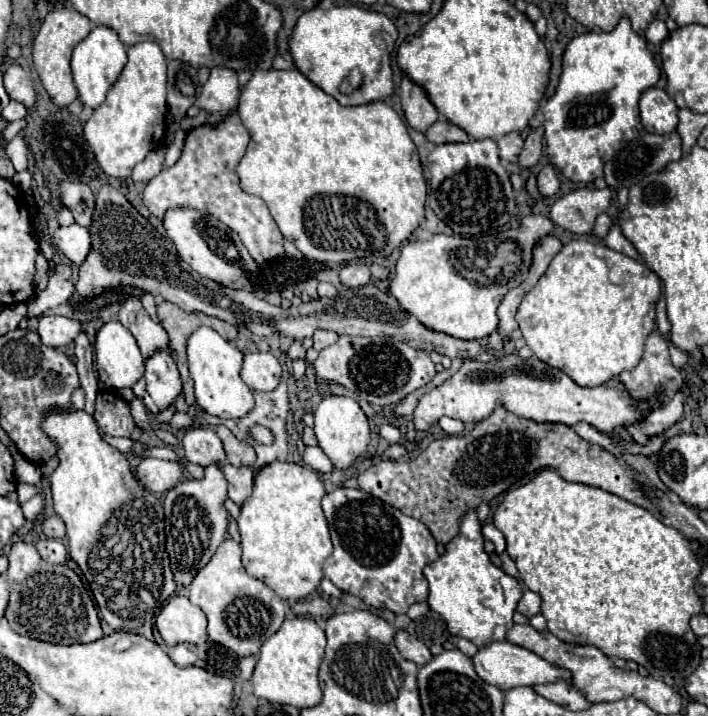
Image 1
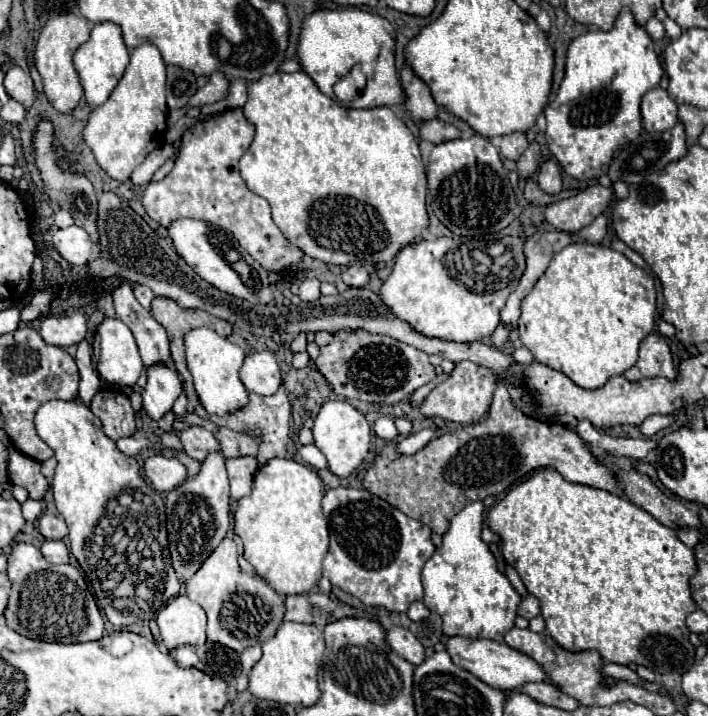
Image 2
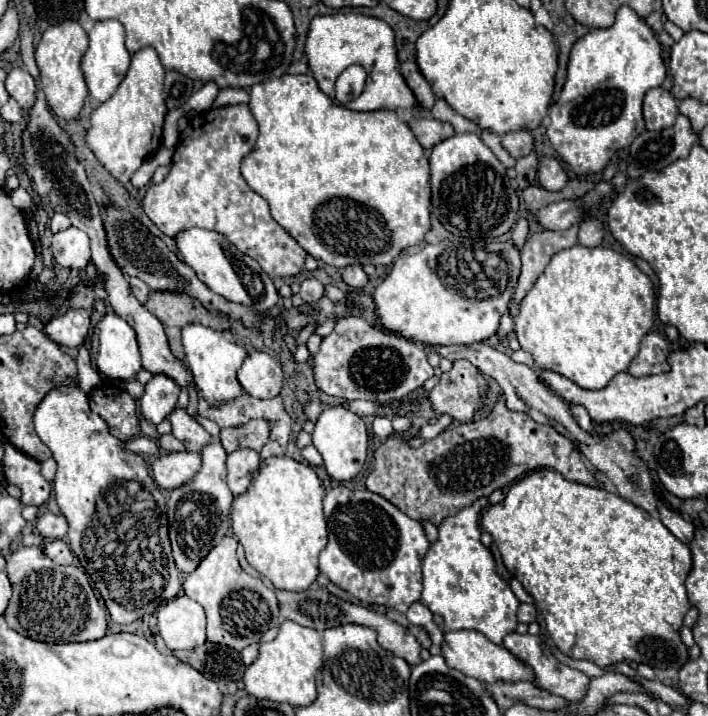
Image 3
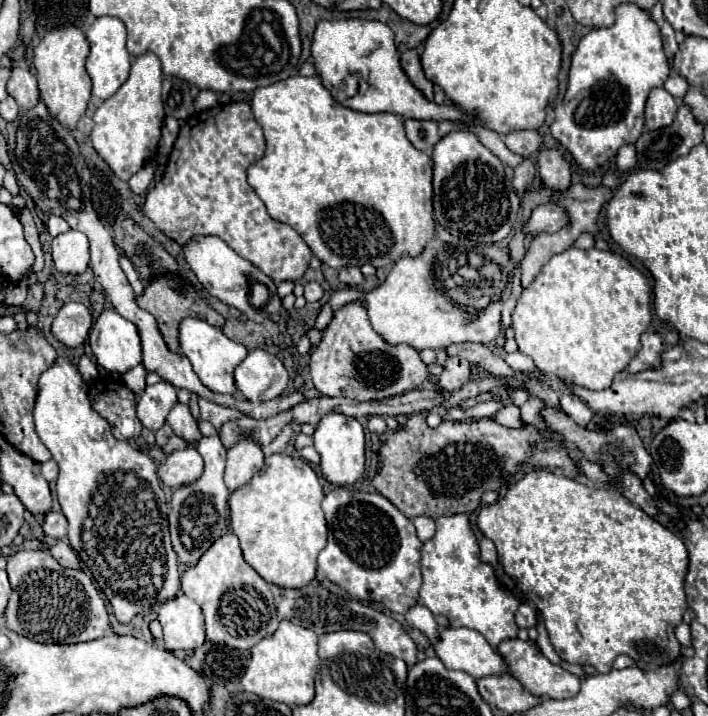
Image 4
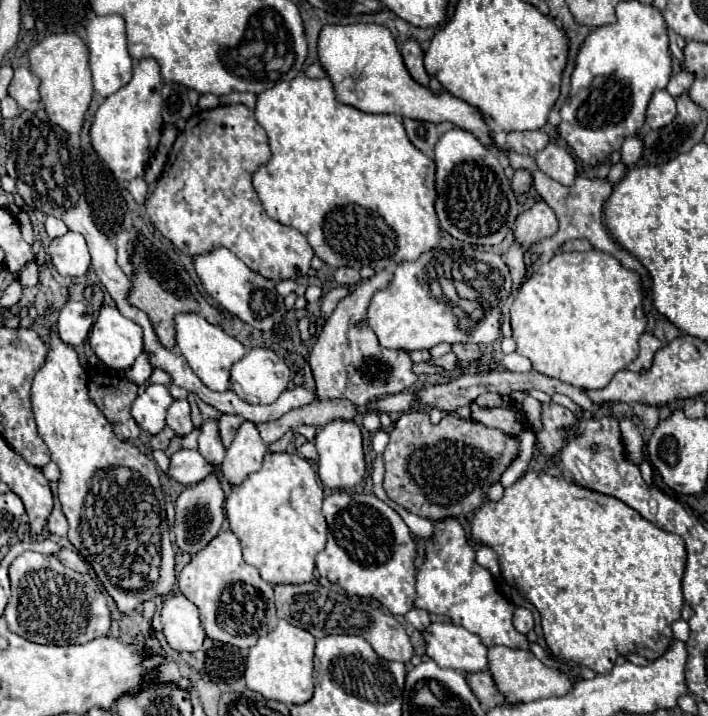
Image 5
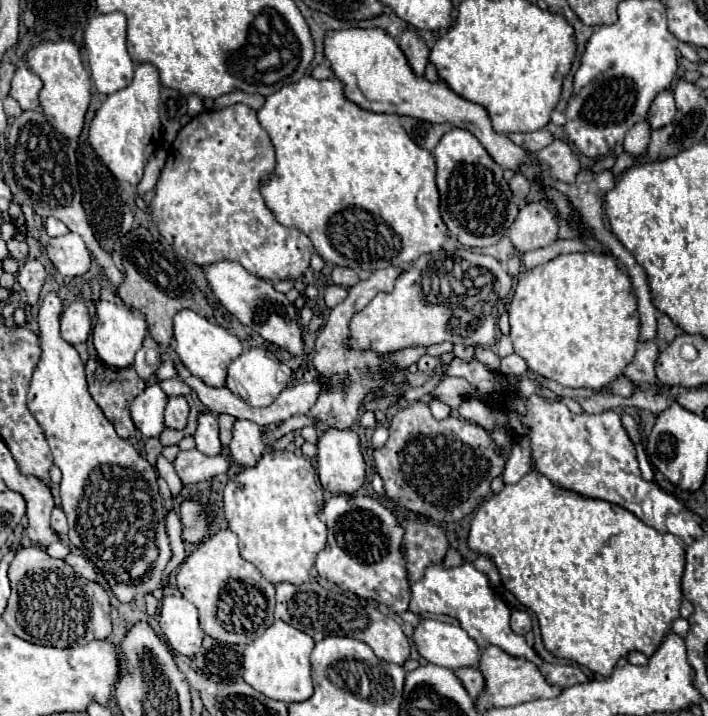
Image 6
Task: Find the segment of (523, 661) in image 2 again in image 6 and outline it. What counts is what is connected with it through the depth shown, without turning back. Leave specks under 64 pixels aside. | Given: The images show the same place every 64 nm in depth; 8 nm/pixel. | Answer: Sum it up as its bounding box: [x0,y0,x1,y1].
[408,620,480,668]

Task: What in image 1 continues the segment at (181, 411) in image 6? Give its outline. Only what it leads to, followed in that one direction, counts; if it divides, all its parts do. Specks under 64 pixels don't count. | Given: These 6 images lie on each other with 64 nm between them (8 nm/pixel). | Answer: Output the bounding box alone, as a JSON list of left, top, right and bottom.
[182,428,224,468]

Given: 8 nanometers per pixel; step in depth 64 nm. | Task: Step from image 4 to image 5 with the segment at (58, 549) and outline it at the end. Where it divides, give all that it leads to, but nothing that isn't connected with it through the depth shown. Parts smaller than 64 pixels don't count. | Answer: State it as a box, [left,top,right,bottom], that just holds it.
[56,548,90,574]

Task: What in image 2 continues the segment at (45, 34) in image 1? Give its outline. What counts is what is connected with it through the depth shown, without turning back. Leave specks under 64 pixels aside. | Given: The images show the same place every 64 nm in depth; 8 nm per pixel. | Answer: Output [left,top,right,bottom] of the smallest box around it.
[34,14,90,114]

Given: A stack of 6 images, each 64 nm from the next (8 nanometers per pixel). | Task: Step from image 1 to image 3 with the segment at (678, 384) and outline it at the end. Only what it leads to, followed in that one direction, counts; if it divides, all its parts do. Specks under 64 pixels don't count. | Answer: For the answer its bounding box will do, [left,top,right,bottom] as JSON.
[628,332,670,376]

